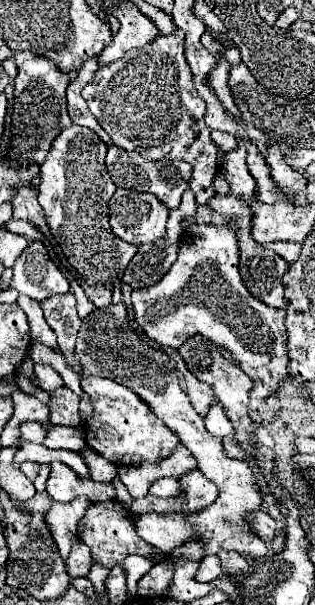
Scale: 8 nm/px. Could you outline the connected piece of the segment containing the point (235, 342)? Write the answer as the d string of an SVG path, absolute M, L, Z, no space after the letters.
M198 223L198 229L190 229L190 231L186 231L186 233L182 235L180 249L178 249L178 259L176 259L176 263L170 267L170 273L168 273L170 281L166 279L166 283L156 283L156 285L152 285L152 287L148 287L148 289L132 291L132 311L134 311L134 319L136 319L136 323L142 327L142 331L144 331L152 341L156 341L156 343L158 343L158 345L162 345L162 347L178 349L178 347L180 347L188 337L192 337L192 335L196 335L196 333L200 333L200 335L204 335L204 337L212 339L212 343L214 343L214 345L218 345L218 347L222 347L222 349L230 351L230 353L232 353L232 357L236 359L236 363L240 365L240 369L242 369L242 371L244 371L244 373L254 381L254 387L252 387L250 395L258 397L258 399L264 399L264 397L268 397L270 393L274 393L274 391L278 389L278 385L282 383L282 379L288 375L288 363L290 363L290 357L288 357L288 333L286 333L286 327L284 327L286 309L274 309L274 307L268 307L266 303L262 303L260 299L256 299L256 297L246 289L246 285L244 285L244 281L242 281L242 275L240 275L238 267L240 267L240 253L238 253L236 229L234 229L232 225L228 225L228 223L226 223L226 225L216 225L216 223Z

